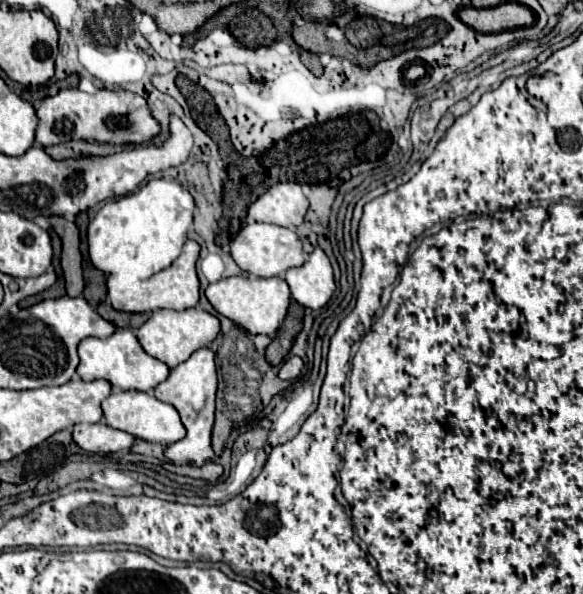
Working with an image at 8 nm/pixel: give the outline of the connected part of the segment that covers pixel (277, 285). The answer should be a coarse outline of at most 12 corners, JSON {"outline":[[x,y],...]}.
{"outline":[[227,277],[205,295],[249,333],[275,337],[291,303],[281,277]]}

